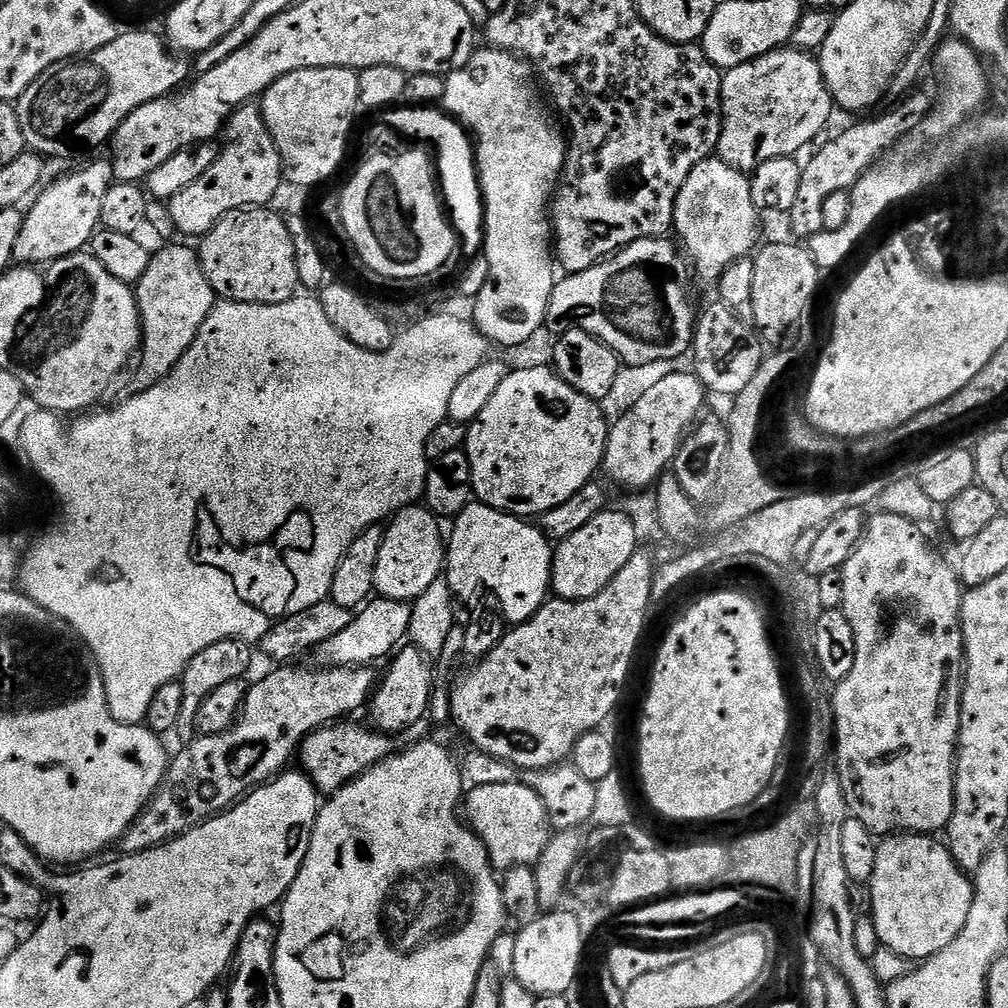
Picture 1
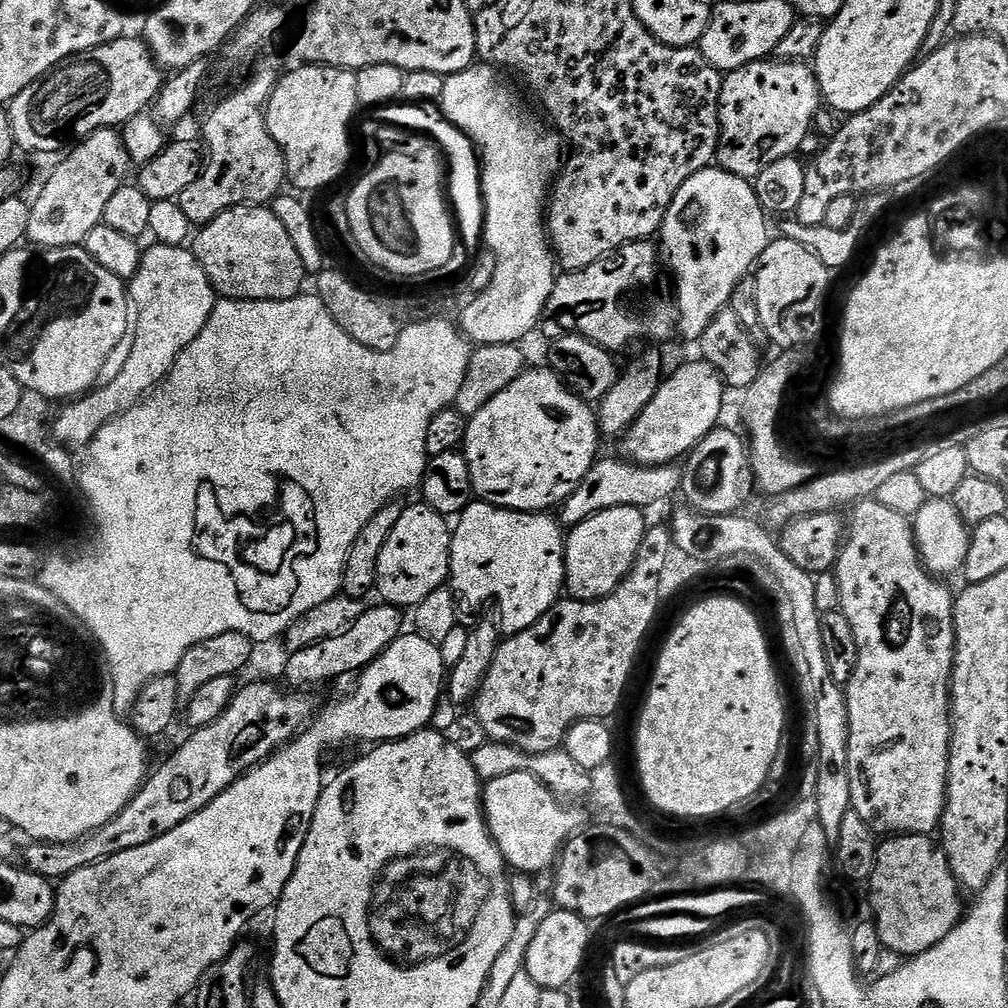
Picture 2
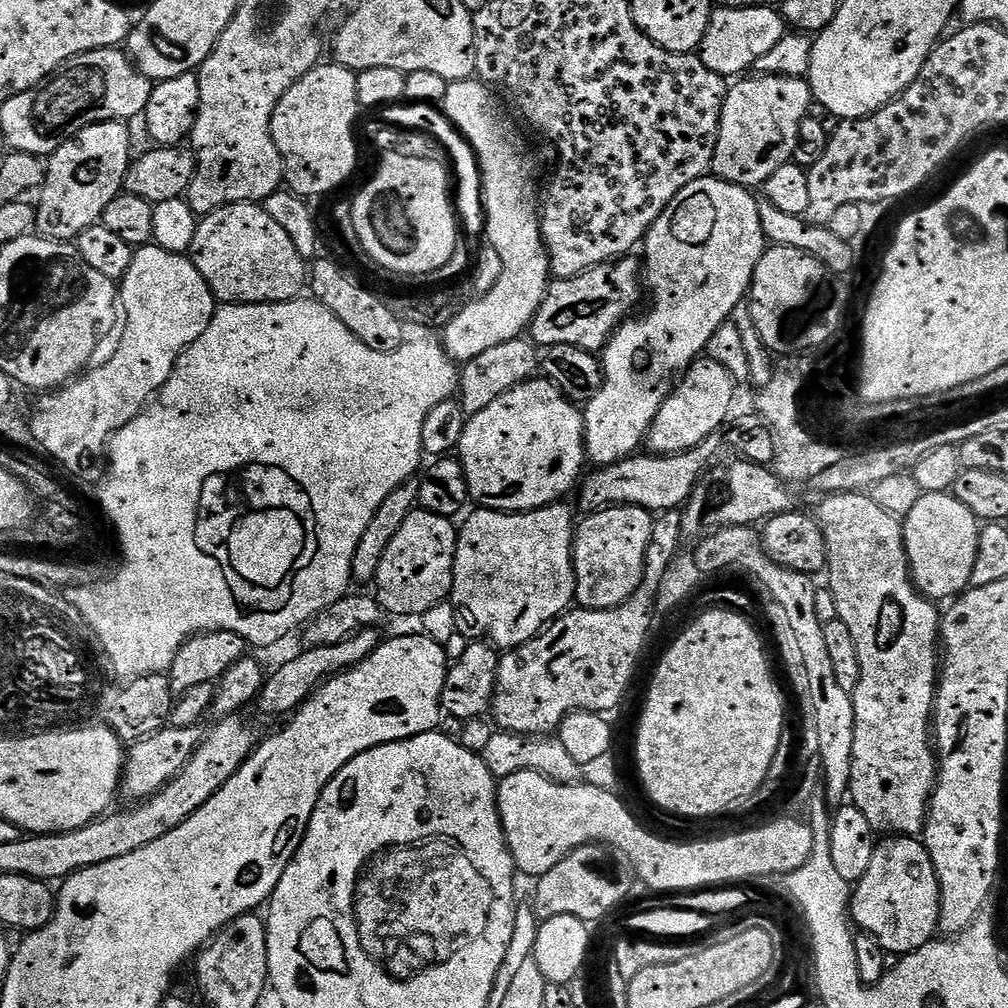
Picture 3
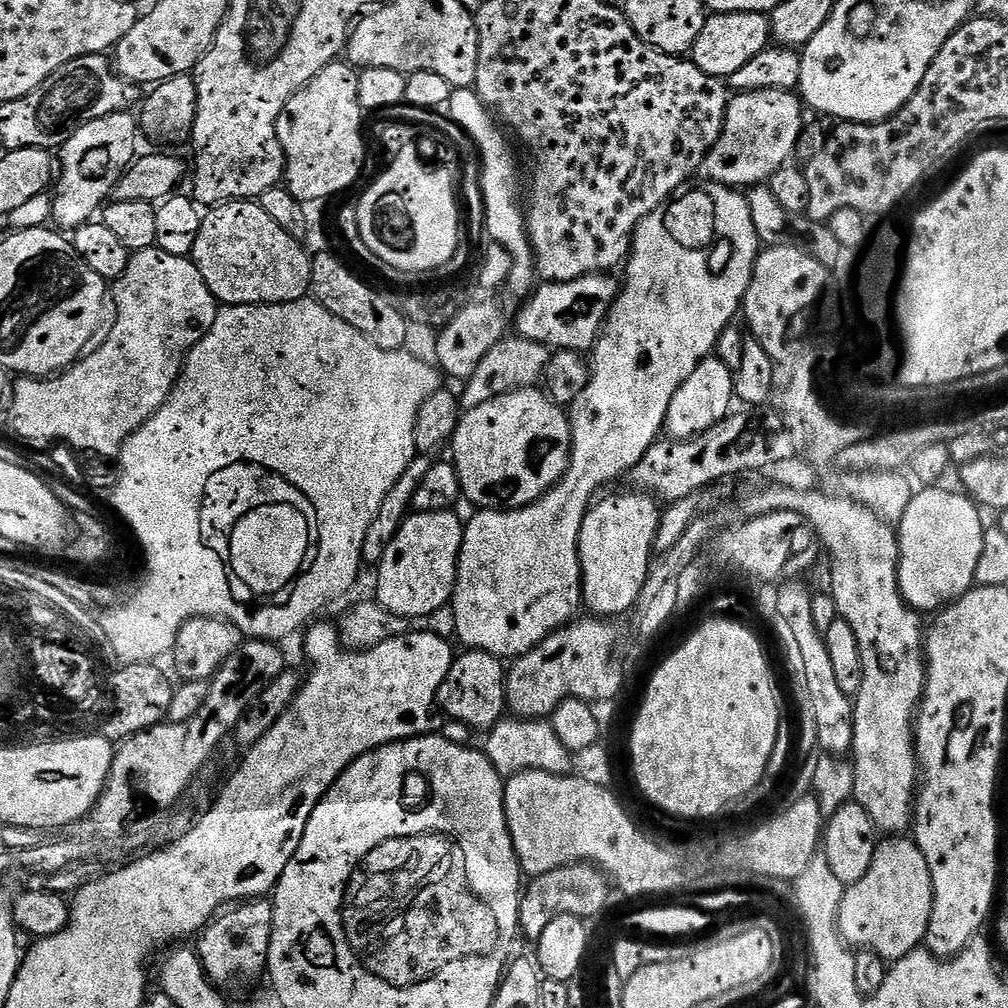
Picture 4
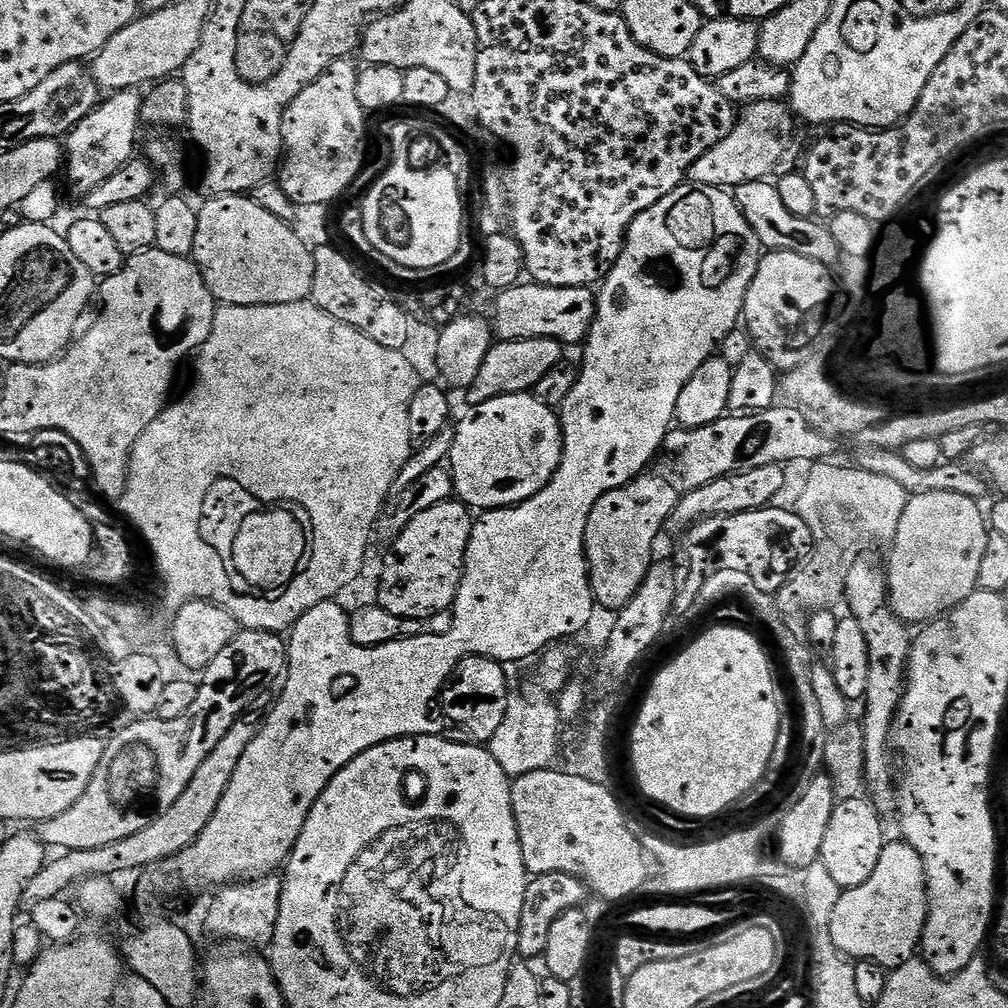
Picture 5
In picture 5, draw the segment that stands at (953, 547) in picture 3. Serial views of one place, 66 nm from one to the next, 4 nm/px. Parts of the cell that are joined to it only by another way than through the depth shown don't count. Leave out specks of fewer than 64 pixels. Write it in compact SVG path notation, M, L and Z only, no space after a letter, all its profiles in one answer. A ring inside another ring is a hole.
M921 492L909 499L901 521L898 522L896 535L890 541L892 553L886 563L888 605L892 613L905 624L923 626L929 620L937 620L977 591L978 569L982 563L982 554L986 554L986 538L990 531L985 513L980 513L980 506L977 501L962 494L945 492Z

